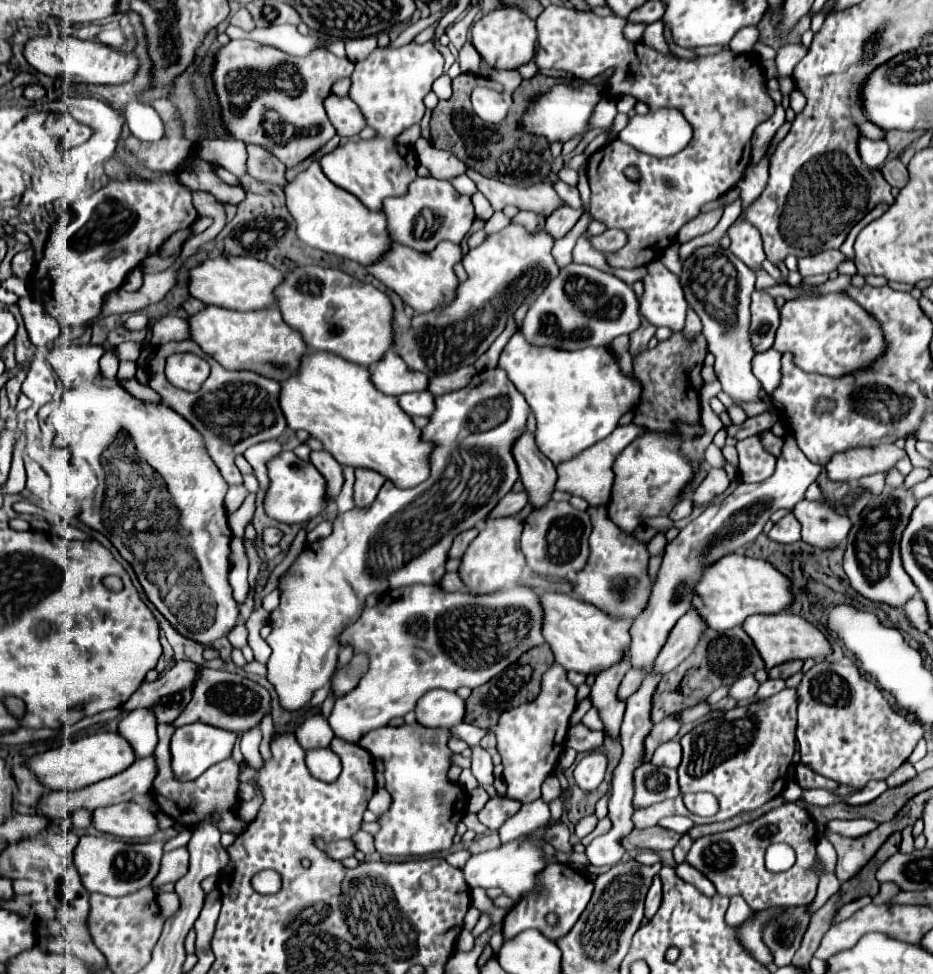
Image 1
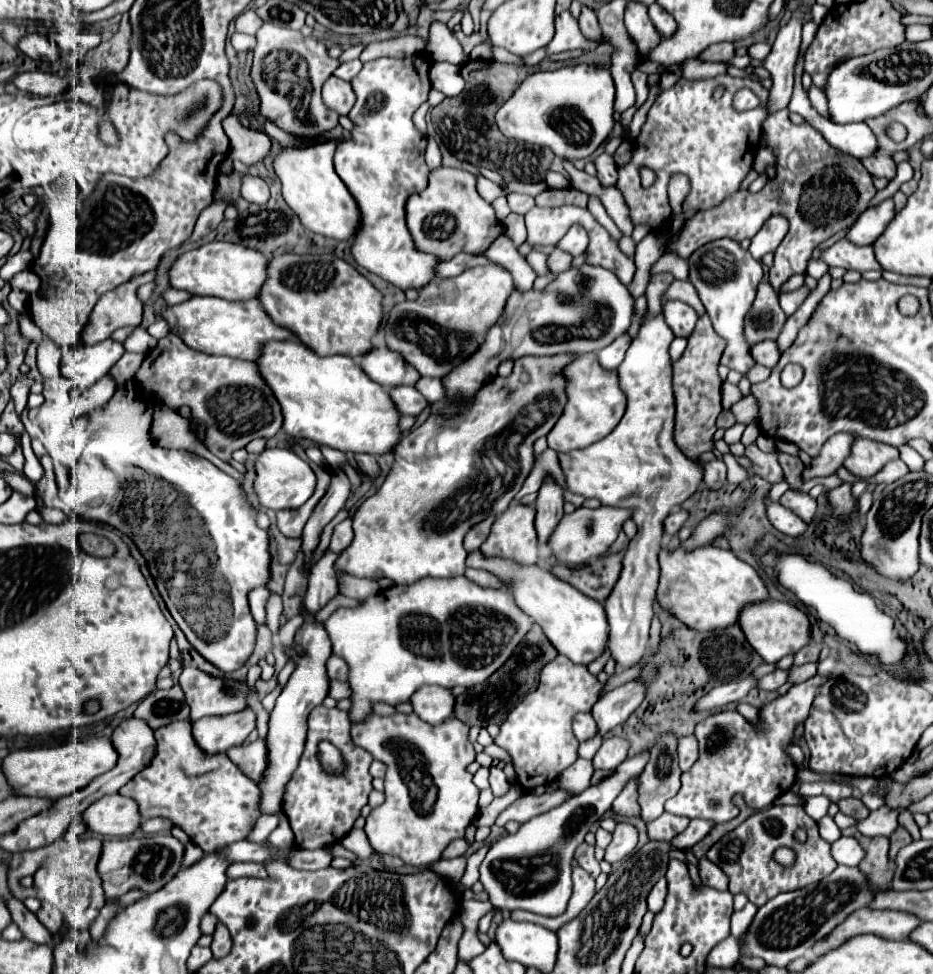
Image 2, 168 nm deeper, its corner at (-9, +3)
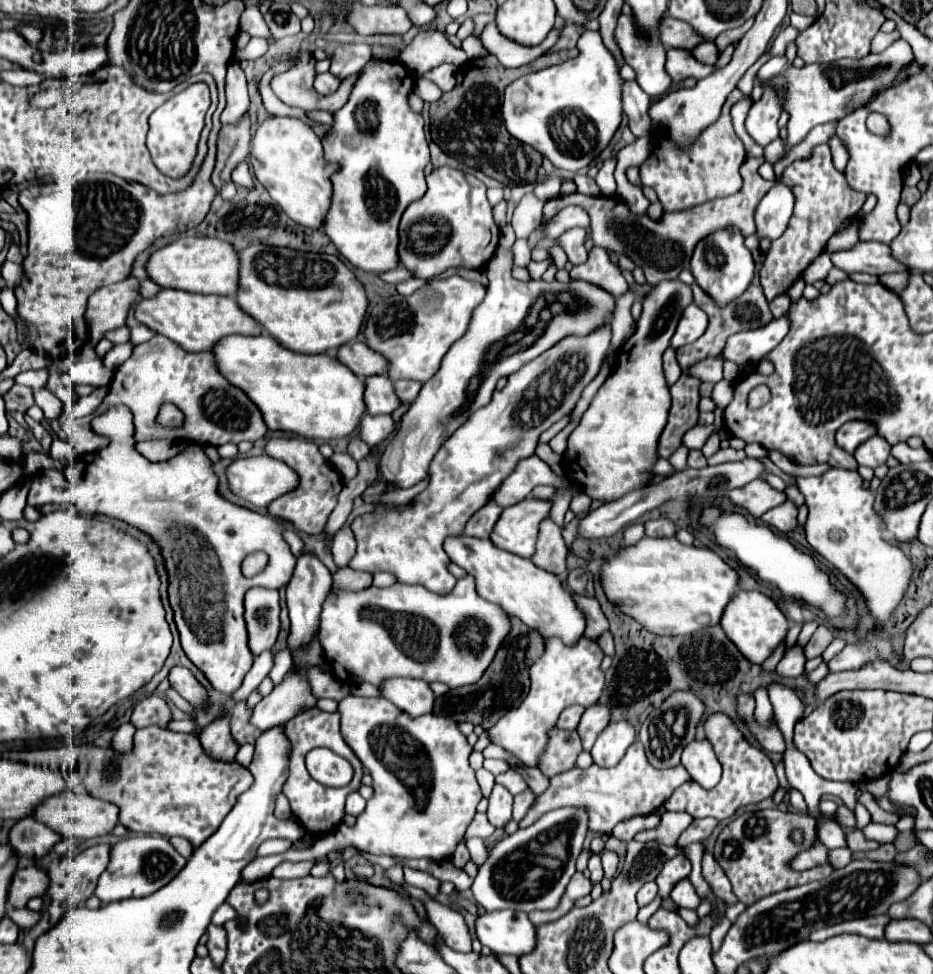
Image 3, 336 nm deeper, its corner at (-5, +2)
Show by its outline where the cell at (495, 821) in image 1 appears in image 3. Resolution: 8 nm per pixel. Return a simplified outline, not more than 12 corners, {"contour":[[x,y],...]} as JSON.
{"contour":[[635,741],[615,767],[551,777],[519,827],[583,807],[611,833],[655,813],[691,775],[655,769]]}

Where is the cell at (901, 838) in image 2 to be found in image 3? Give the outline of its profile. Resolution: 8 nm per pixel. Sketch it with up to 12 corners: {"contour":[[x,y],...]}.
{"contour":[[911,831],[897,835],[893,845],[897,851],[907,851],[915,845]]}

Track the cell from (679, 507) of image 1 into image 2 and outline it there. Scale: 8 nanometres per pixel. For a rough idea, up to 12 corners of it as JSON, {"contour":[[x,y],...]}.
{"contour":[[677,510],[665,520],[665,534],[677,534],[689,512]]}

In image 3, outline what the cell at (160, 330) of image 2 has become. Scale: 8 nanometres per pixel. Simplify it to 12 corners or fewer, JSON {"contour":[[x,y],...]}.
{"contour":[[145,325],[131,329],[131,343],[139,345],[153,337]]}

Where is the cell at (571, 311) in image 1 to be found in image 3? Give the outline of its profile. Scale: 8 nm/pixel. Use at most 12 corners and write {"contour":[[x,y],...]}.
{"contour":[[512,248],[381,455],[387,485],[431,457],[501,377],[611,319],[585,281],[517,281]]}

